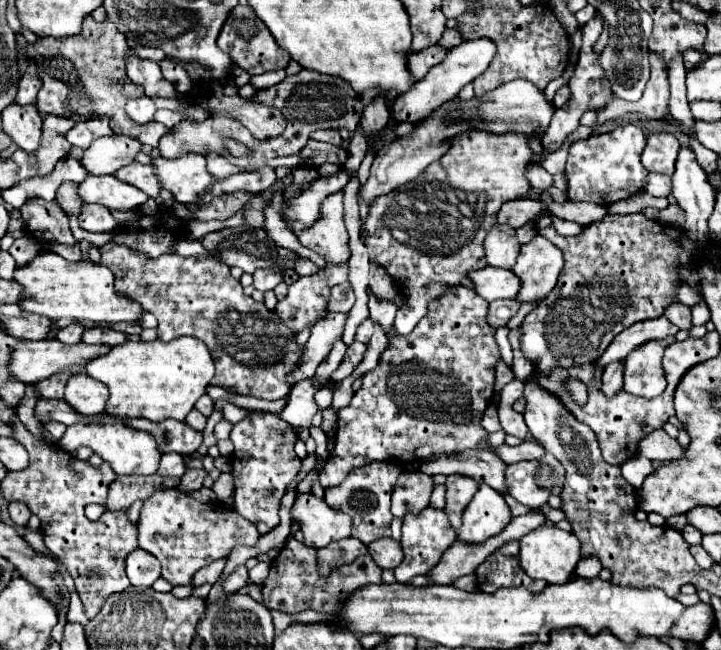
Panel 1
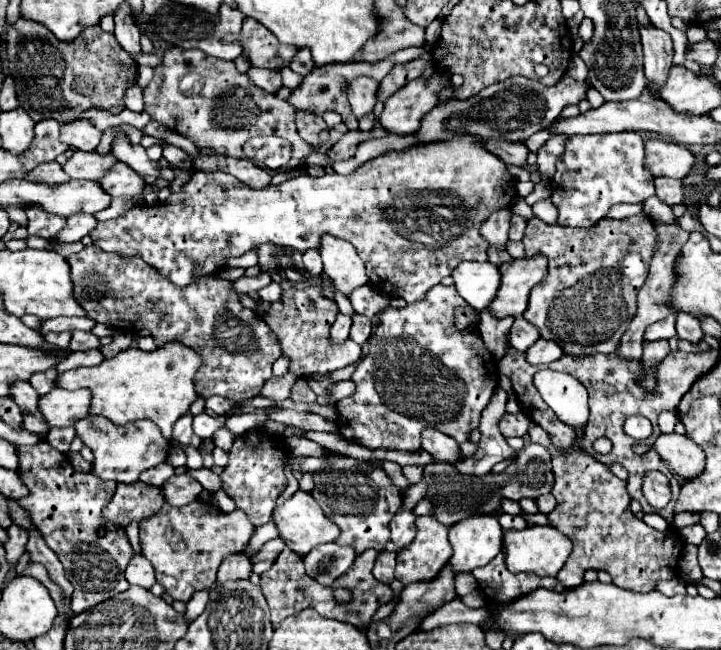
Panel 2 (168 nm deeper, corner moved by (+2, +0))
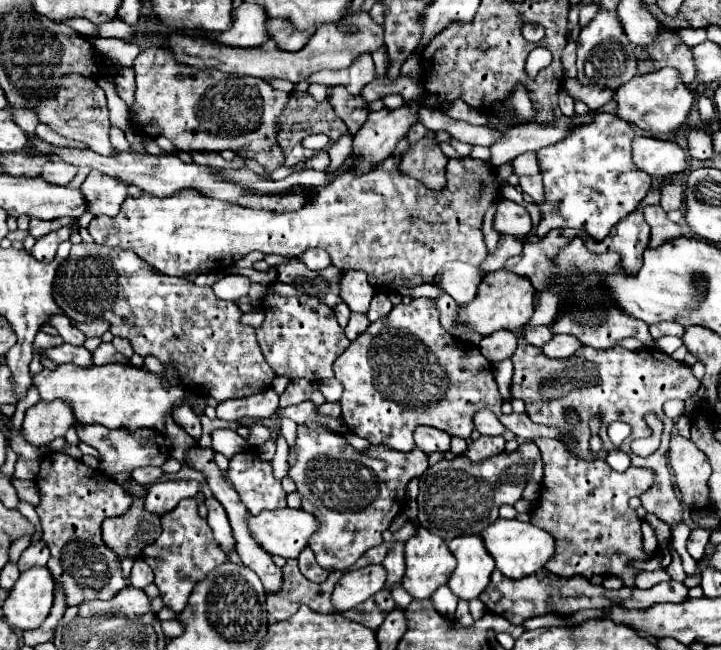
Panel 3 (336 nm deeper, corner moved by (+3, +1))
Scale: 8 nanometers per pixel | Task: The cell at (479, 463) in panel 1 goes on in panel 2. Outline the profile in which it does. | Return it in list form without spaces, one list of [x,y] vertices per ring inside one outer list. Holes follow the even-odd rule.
[[[425,428],[421,432],[421,448],[427,450],[429,454],[433,454],[437,462],[453,464],[453,462],[461,460],[459,444],[453,442],[453,438],[445,436],[445,434],[437,432],[437,430],[431,430],[431,428]]]

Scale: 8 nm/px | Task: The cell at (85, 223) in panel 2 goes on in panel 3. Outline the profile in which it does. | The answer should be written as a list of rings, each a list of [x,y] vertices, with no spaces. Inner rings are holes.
[[[68,225],[68,227],[60,227],[58,231],[52,231],[52,233],[40,237],[40,239],[36,241],[36,245],[32,247],[30,253],[32,253],[38,261],[50,263],[50,261],[54,259],[54,255],[56,255],[58,245],[64,243],[64,241],[68,241],[68,237],[72,235],[72,231],[74,231],[74,225]]]

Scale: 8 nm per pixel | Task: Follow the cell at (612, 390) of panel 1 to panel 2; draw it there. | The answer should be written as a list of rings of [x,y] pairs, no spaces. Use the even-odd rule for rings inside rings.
[[[653,220],[653,226],[657,230],[657,246],[655,246],[655,254],[653,254],[653,260],[651,260],[649,276],[647,276],[647,280],[645,280],[645,284],[639,290],[639,296],[637,296],[637,314],[631,320],[629,330],[623,334],[621,346],[617,350],[617,354],[621,358],[633,358],[633,360],[641,358],[643,334],[645,334],[647,326],[665,318],[665,314],[673,314],[673,310],[669,310],[669,306],[665,306],[665,302],[669,302],[669,290],[671,290],[671,284],[673,284],[673,262],[675,262],[677,254],[681,252],[681,246],[689,240],[689,232],[685,232],[677,222],[665,224],[661,220]]]

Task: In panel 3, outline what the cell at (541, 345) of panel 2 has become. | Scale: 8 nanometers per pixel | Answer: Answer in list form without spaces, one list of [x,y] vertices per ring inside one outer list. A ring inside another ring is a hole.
[[[554,335],[552,341],[548,341],[548,345],[542,347],[542,351],[544,351],[544,355],[548,355],[552,359],[566,359],[578,347],[582,347],[582,343],[576,337],[572,337],[572,335]]]

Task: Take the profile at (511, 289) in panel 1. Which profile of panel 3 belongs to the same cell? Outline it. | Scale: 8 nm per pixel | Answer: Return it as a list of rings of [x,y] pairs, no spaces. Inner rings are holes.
[[[460,261],[448,263],[436,277],[436,281],[458,305],[466,305],[468,301],[472,301],[472,297],[476,297],[476,289],[482,279],[484,279],[484,273],[480,273],[478,267],[472,267]]]

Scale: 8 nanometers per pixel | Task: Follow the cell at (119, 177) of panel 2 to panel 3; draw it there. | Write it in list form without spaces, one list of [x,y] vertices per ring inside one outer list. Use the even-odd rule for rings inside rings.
[[[90,171],[80,189],[92,215],[116,215],[122,201],[128,197],[128,185],[100,171]]]

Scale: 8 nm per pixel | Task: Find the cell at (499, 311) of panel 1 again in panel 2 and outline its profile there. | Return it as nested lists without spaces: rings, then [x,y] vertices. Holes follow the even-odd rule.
[[[487,310],[481,312],[481,324],[479,324],[479,332],[481,338],[485,342],[485,348],[491,352],[491,356],[495,360],[501,360],[507,352],[507,336],[509,330],[513,326],[515,318],[493,318]]]

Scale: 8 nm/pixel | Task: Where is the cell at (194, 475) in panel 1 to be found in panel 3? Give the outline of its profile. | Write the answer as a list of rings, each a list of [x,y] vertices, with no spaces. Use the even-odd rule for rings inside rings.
[[[162,481],[162,483],[154,483],[148,489],[144,507],[150,513],[164,515],[164,513],[172,511],[178,505],[180,499],[196,497],[198,491],[200,491],[198,481]]]

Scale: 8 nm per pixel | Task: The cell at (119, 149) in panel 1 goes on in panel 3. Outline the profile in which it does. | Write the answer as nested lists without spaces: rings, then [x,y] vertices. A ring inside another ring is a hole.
[[[48,161],[42,171],[42,177],[54,185],[68,185],[74,179],[74,175],[76,169],[66,161]]]

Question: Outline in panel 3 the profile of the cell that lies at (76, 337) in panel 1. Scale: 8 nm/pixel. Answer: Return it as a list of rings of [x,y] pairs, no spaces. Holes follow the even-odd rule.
[[[38,331],[36,339],[34,339],[36,349],[40,349],[40,347],[48,349],[48,347],[56,347],[56,345],[62,345],[62,343],[64,343],[64,339],[60,335],[46,335],[44,331]]]

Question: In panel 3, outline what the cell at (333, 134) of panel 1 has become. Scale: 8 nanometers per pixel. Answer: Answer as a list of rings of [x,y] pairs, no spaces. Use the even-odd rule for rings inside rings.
[[[292,93],[290,95],[290,101],[284,109],[284,113],[280,115],[280,133],[278,133],[278,141],[280,141],[280,147],[286,155],[286,165],[296,165],[296,163],[302,163],[302,161],[308,161],[312,159],[314,151],[310,149],[304,149],[302,141],[304,137],[312,135],[312,133],[326,133],[330,137],[330,145],[336,143],[344,133],[346,133],[346,125],[340,117],[336,117],[334,109],[328,105],[328,101],[324,103],[316,103],[314,97],[310,93]]]

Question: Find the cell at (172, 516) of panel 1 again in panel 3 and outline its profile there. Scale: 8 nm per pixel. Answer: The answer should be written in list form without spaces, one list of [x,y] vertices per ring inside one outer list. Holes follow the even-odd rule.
[[[184,499],[162,517],[162,533],[152,545],[144,547],[142,559],[152,567],[156,575],[154,583],[164,597],[164,605],[180,613],[188,603],[194,583],[202,581],[204,575],[222,565],[226,561],[226,555],[214,541],[212,529],[208,527],[206,519],[198,515],[196,499]]]

